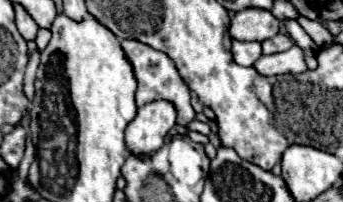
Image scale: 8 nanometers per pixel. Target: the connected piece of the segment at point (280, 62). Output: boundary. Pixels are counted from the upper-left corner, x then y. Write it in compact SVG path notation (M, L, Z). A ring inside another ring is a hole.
M293 45L289 51L283 53L273 53L273 55L263 55L255 65L253 65L261 75L285 75L285 73L301 73L307 71L305 65L305 55L301 47Z

